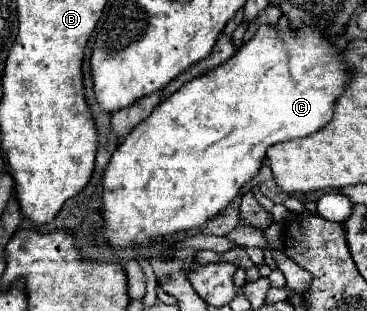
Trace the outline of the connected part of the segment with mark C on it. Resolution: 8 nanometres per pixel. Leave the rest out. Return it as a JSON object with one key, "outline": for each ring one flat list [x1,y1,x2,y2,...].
{"outline":[[261,28,247,44,243,44,235,52,235,56,231,56,231,60,227,60,227,64,221,64,219,68,215,68,215,72,209,72,203,78,195,78,195,80,187,82,171,98,163,100,151,112,151,116,147,116,141,124,137,124,131,130,131,134,117,146,117,150,113,152,113,156,103,172,103,210,101,210,103,228,95,234,95,240,103,238,105,244,109,244,113,250,119,250,119,252,123,252,127,248,137,248,137,246,149,248,151,242,157,238,173,236,177,232,191,230,191,228,199,228,199,226,207,224,209,220,213,220,217,214,221,214,229,206,229,202,239,194,241,186,245,182,249,182,259,172,269,146,273,146,277,142,287,142,293,138,309,136,309,134,317,132,319,128,323,128,331,120,333,104,349,80,349,68,343,64,339,54,341,54,341,48,333,48,331,44,327,44,327,40,323,40,321,36,315,36,315,32,299,32,299,36,295,36,295,32,291,32,291,30,279,32,277,28]]}

